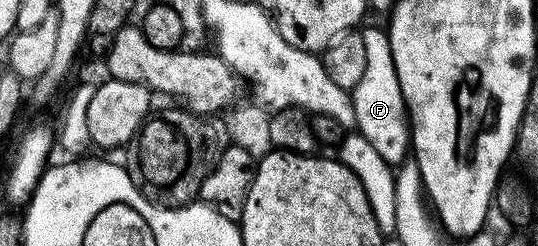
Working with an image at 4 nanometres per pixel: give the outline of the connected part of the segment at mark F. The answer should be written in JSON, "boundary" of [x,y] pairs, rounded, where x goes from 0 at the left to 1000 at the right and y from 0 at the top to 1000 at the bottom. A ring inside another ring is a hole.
{"boundary":[[[690,106],[673,118],[678,175],[680,268],[677,313],[652,366],[658,415],[660,508],[665,541],[686,569],[704,630],[725,675],[738,675],[762,614],[762,500],[755,423],[745,382],[743,325],[730,268],[729,195],[717,126]]]}

